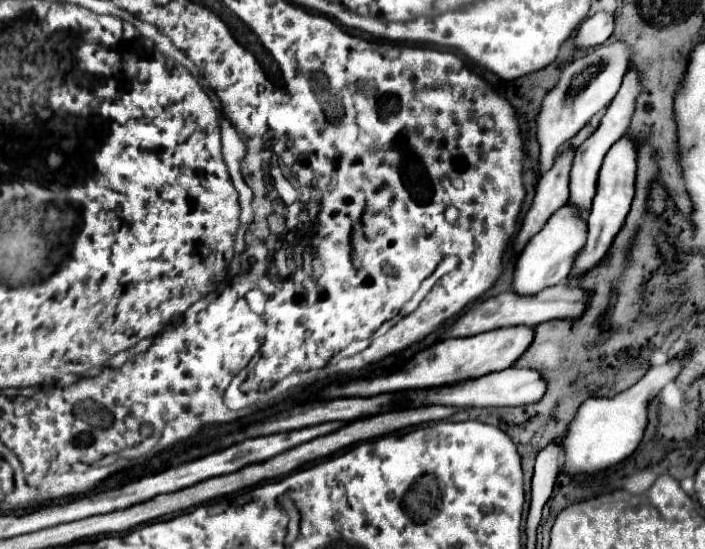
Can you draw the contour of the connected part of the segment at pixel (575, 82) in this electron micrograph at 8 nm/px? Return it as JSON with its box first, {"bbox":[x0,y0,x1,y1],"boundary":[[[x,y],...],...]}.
{"bbox":[533,42,631,188],"boundary":[[[613,42],[609,46],[593,48],[593,52],[575,58],[561,70],[559,82],[545,94],[541,110],[535,116],[535,134],[539,142],[539,168],[535,170],[535,182],[533,182],[535,188],[541,176],[553,166],[557,150],[565,146],[601,108],[607,108],[611,104],[609,90],[611,94],[617,94],[629,66],[629,58],[631,52],[627,44]]]}

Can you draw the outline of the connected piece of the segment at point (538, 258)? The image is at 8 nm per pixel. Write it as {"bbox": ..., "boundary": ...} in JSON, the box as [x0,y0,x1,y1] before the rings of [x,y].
{"bbox":[511,206,587,296],"boundary":[[[569,206],[559,208],[543,226],[539,234],[535,234],[525,250],[521,252],[515,272],[513,272],[513,282],[511,282],[511,292],[521,292],[521,296],[533,296],[533,292],[541,292],[541,288],[557,286],[567,282],[571,264],[575,254],[583,248],[587,238],[587,228],[585,228],[585,218]]]}

